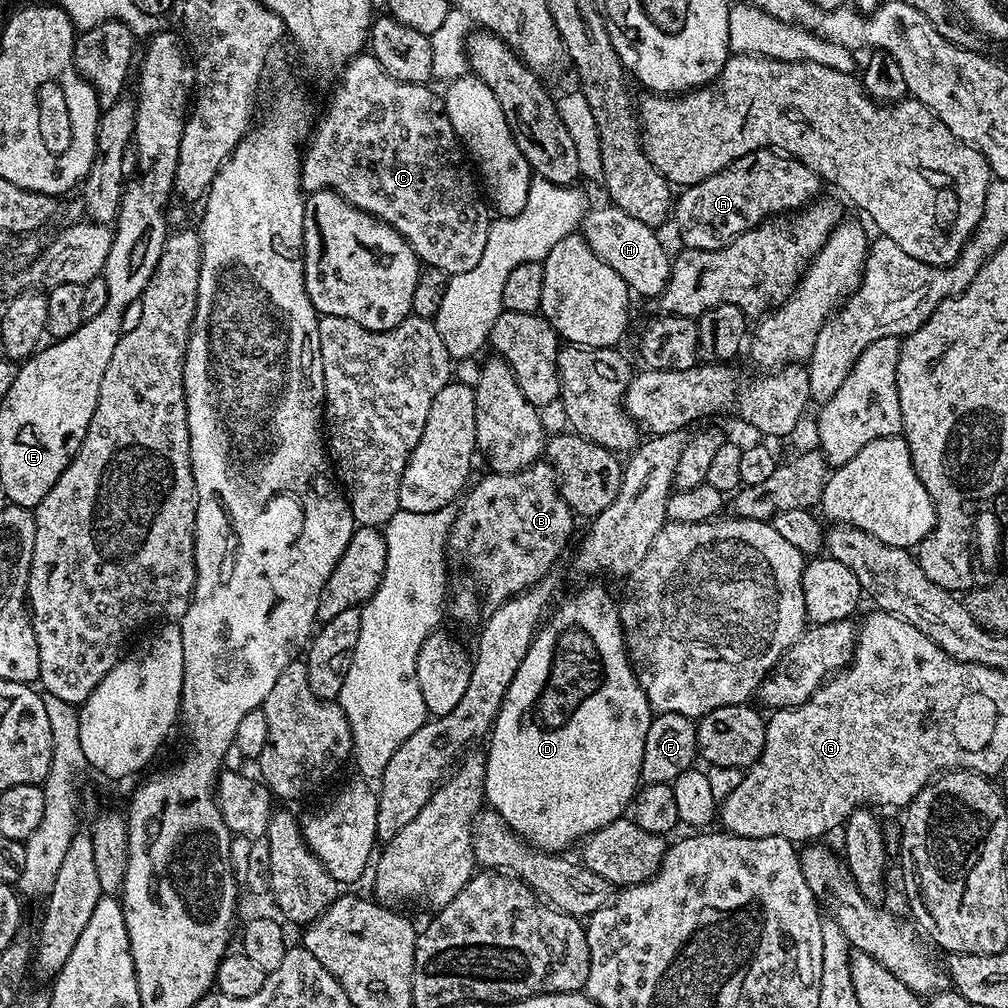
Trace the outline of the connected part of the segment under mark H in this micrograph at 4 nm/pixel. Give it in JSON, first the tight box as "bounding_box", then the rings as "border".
{"bounding_box":[582,206,672,297],"border":[[[611,206],[605,208],[594,207],[584,213],[582,221],[582,235],[585,242],[590,246],[590,250],[598,256],[598,258],[606,262],[606,266],[610,266],[610,270],[614,270],[614,274],[618,274],[618,278],[622,278],[622,282],[626,282],[629,289],[633,293],[636,292],[640,296],[659,297],[663,292],[666,282],[670,278],[670,270],[672,269],[672,260],[670,252],[660,245],[657,229],[646,226],[646,222],[638,222],[638,218],[630,218],[630,214],[626,214],[626,210],[618,210]]]}

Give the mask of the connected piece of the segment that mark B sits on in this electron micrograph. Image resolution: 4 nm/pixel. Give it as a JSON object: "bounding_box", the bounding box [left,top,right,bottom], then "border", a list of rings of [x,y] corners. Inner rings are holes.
{"bounding_box":[447,462,574,610],"border":[[[537,462],[520,472],[487,475],[463,493],[448,532],[447,551],[464,563],[477,584],[483,607],[491,610],[534,586],[555,569],[552,567],[556,559],[572,536],[574,513],[560,497],[556,472],[547,462]]]}

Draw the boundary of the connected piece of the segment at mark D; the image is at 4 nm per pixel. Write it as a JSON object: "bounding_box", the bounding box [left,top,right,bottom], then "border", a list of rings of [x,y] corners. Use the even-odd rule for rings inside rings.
{"bounding_box":[484,582,654,854],"border":[[[588,582],[577,596],[572,596],[556,613],[543,621],[542,627],[532,639],[526,658],[522,658],[522,666],[518,666],[518,674],[510,682],[504,695],[496,722],[492,725],[490,739],[487,741],[488,752],[484,761],[484,798],[491,811],[497,812],[512,827],[516,835],[527,844],[539,848],[541,852],[560,854],[567,844],[575,845],[583,841],[585,836],[596,832],[602,826],[621,819],[629,811],[633,797],[641,783],[640,767],[642,766],[642,750],[646,746],[646,734],[650,730],[654,713],[648,705],[646,694],[636,680],[636,671],[628,660],[628,650],[624,647],[624,628],[620,625],[620,605],[617,597],[611,596],[600,582]]]}

